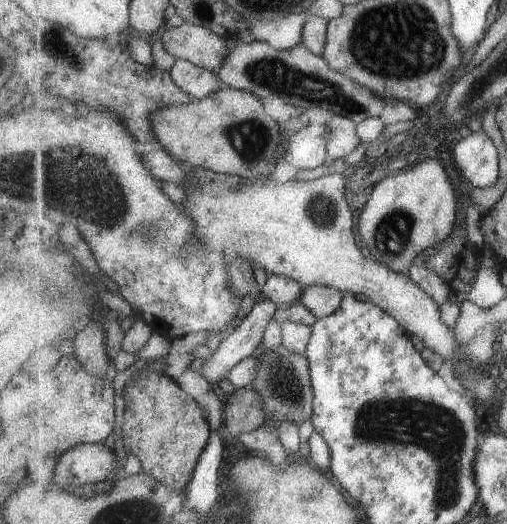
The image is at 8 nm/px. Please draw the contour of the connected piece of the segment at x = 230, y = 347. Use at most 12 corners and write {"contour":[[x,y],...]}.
{"contour":[[262,297],[241,325],[204,360],[219,382],[254,354],[280,307]]}

